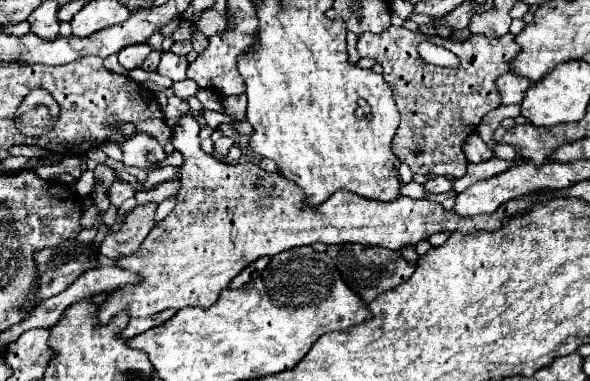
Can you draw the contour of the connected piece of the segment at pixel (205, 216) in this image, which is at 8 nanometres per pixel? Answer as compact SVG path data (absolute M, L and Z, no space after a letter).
M193 112L181 114L179 122L173 128L173 146L177 152L183 154L185 162L179 168L181 176L181 186L177 192L177 204L173 212L159 224L155 226L149 236L145 238L143 246L135 252L133 258L119 258L117 264L125 270L131 270L141 276L139 286L125 286L115 290L107 302L103 302L103 308L99 308L97 318L99 324L105 324L111 320L115 314L121 310L127 310L129 316L151 316L159 314L167 308L181 310L185 306L199 306L199 308L209 308L217 302L221 290L229 286L229 282L251 262L255 262L261 256L275 256L283 250L305 246L305 244L315 244L315 242L325 242L325 244L345 244L345 242L355 242L355 244L365 244L365 246L381 246L387 250L401 250L405 246L415 246L421 240L427 240L429 236L437 232L479 232L479 230L499 230L501 220L507 216L513 216L517 212L527 210L533 200L545 202L551 198L549 194L541 196L523 196L519 200L509 200L503 206L499 206L497 212L493 214L479 214L479 216L457 216L453 210L445 210L439 202L431 200L413 200L407 196L399 196L393 202L375 202L367 198L359 198L347 190L335 192L329 200L321 204L309 204L305 200L305 194L299 186L295 186L291 180L279 174L271 174L261 170L257 164L223 164L217 158L205 154L199 148L199 122Z

